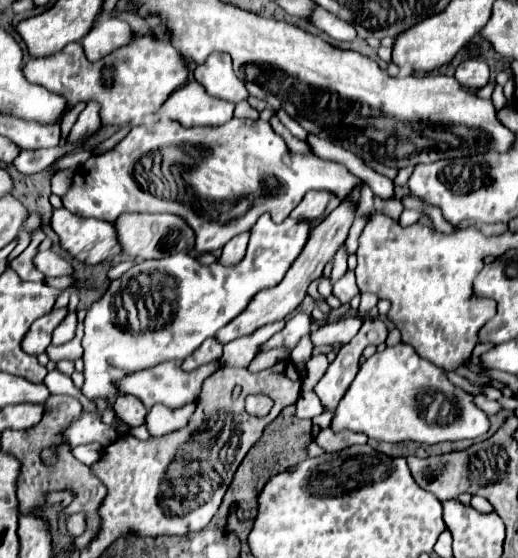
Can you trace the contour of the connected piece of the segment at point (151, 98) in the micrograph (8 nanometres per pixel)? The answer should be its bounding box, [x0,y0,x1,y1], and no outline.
[23,36,187,126]

